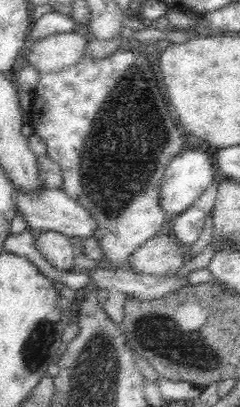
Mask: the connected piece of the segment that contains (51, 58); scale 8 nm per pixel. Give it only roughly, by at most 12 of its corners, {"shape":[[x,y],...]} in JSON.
{"shape":[[64,32],[32,43],[26,61],[58,73],[87,55],[87,40]]}

